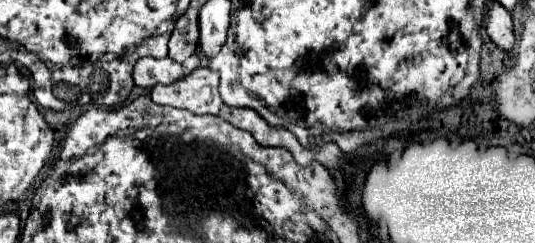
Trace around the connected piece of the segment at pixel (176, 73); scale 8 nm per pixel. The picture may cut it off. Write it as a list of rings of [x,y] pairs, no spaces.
[[[169,56],[167,58],[139,58],[133,70],[133,80],[141,88],[153,88],[155,84],[173,84],[183,78],[183,74],[191,74],[199,68],[199,56],[189,56],[185,62],[177,64]]]

